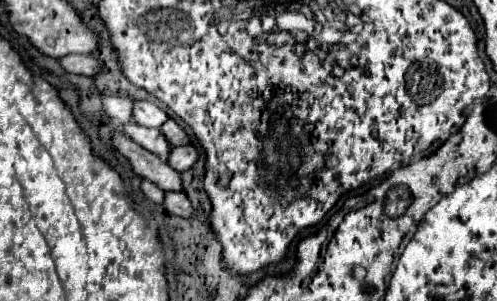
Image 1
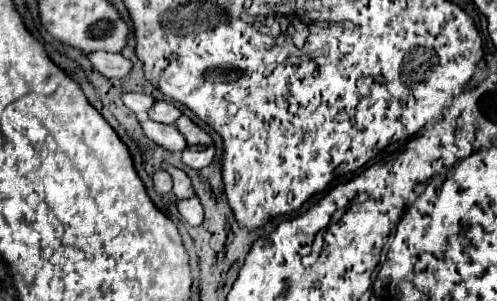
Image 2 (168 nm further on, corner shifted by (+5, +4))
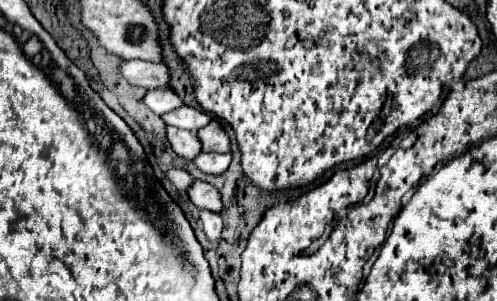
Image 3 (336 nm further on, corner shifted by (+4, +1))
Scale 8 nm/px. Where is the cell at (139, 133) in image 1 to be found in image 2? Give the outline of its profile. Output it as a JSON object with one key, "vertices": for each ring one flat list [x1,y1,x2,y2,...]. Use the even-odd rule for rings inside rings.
{"vertices":[[147,120,147,122,141,122,141,126,143,126,143,132,153,142,167,148,169,152,183,152,187,146,187,140,181,136,181,132,173,124,169,126,169,124,159,124,159,122]]}

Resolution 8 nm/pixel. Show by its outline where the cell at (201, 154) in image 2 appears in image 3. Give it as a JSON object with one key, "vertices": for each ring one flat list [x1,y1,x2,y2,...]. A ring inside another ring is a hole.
{"vertices":[[200,153,194,159,194,165,204,171,204,173,212,173,212,175,220,175,228,169,232,155,230,153]]}

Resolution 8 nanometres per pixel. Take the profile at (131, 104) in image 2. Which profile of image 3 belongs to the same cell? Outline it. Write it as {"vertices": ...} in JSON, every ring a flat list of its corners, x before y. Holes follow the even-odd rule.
{"vertices":[[150,89,144,95,144,105,150,107,156,115,162,115,162,113,168,113,168,111,182,107,182,101,170,89]]}

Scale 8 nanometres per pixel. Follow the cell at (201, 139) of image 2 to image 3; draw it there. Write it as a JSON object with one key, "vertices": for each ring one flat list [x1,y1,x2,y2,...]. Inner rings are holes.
{"vertices":[[210,121,206,127,198,131,198,139,202,143,202,151,214,151,214,153,228,153,228,135,222,131,218,121]]}

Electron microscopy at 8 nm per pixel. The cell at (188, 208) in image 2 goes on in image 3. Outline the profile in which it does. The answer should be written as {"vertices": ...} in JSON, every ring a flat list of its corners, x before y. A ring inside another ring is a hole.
{"vertices":[[202,209,200,211,200,221,202,221,202,227,204,227,208,239,216,241,220,237,220,231,222,231,222,219,220,219,220,215,214,213,214,211]]}

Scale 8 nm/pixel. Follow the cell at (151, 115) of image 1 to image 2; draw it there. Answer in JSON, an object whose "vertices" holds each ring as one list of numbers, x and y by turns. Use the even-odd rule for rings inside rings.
{"vertices":[[157,102,149,112,147,116,155,122,163,122,163,124,173,124,177,122,177,118,181,116,181,110,173,104,173,102]]}

